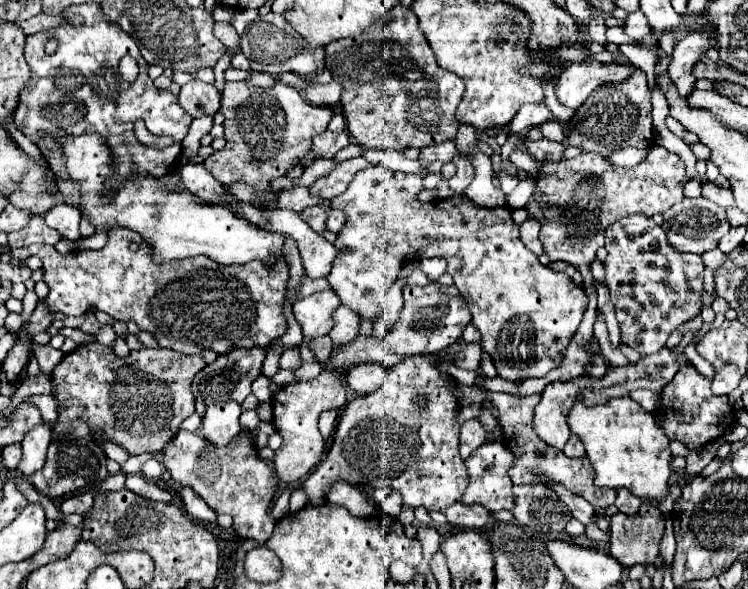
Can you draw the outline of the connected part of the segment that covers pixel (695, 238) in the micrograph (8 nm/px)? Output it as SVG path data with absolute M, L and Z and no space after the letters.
M685 198L683 202L677 202L673 208L669 208L669 212L663 214L661 226L665 228L669 244L677 248L677 252L693 252L693 254L703 254L707 250L717 248L721 236L725 236L729 230L721 208L707 198L695 198L695 200Z

